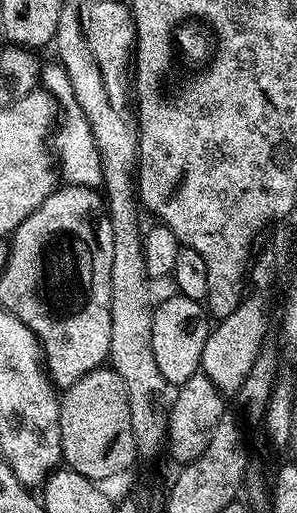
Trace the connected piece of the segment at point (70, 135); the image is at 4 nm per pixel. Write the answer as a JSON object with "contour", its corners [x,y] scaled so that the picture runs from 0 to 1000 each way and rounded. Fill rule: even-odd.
{"contour":[[[175,119],[175,123],[141,129],[131,158],[141,172],[182,191],[199,207],[199,230],[172,271],[172,283],[202,347],[229,363],[330,366],[350,355],[340,294],[330,290],[286,220],[253,193],[232,146],[199,121]]]}

